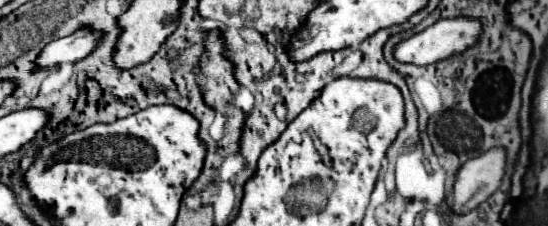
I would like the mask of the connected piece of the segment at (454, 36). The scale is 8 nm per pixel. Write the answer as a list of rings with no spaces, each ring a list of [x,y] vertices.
[[[471,17],[439,19],[437,23],[433,23],[425,31],[399,43],[395,47],[395,57],[397,57],[397,61],[403,61],[403,63],[431,65],[431,63],[443,61],[455,53],[463,53],[463,49],[467,49],[467,45],[475,45],[475,37],[479,37],[479,29],[483,29],[483,25],[479,25],[479,21],[471,21]]]

